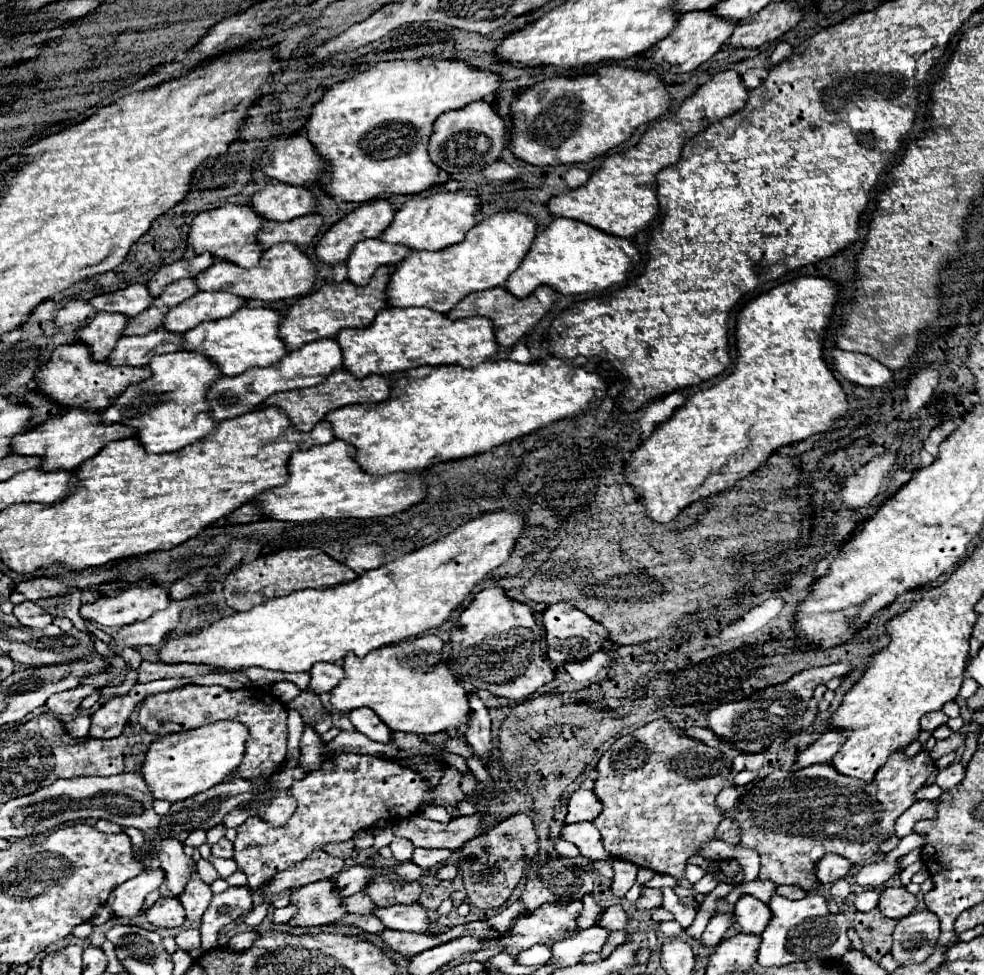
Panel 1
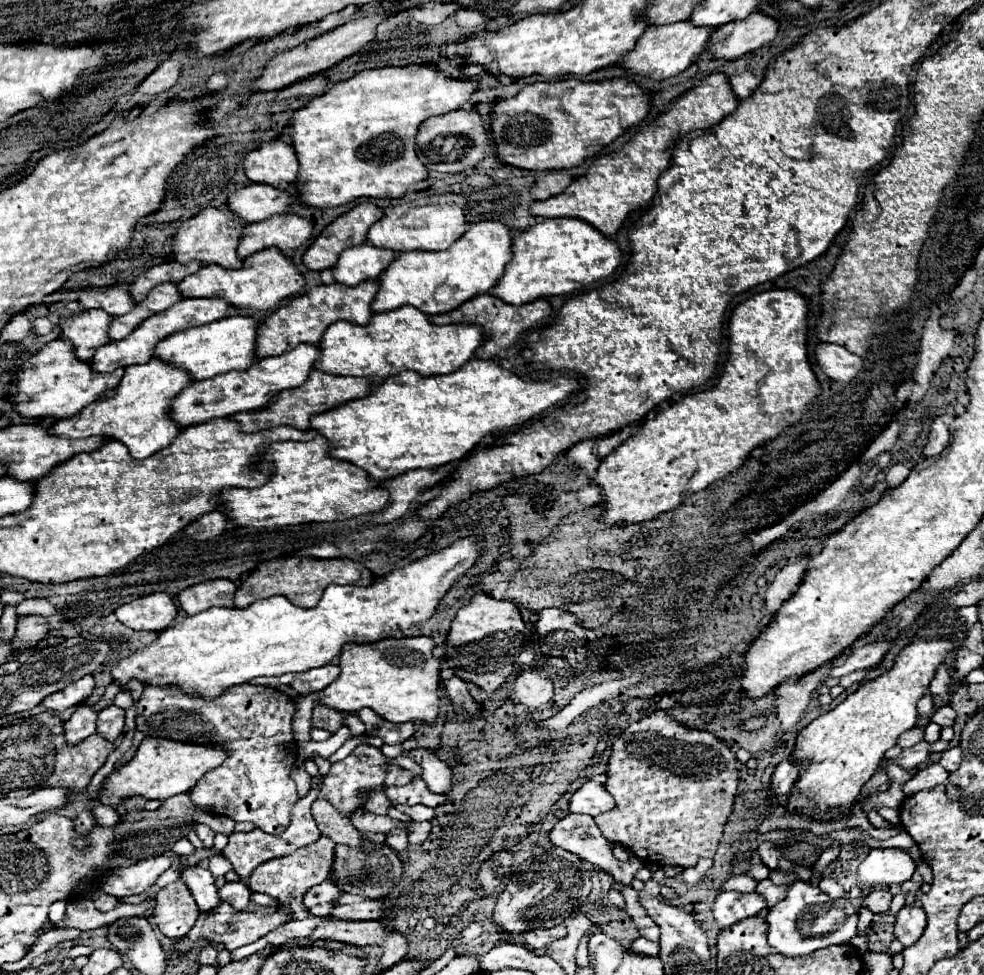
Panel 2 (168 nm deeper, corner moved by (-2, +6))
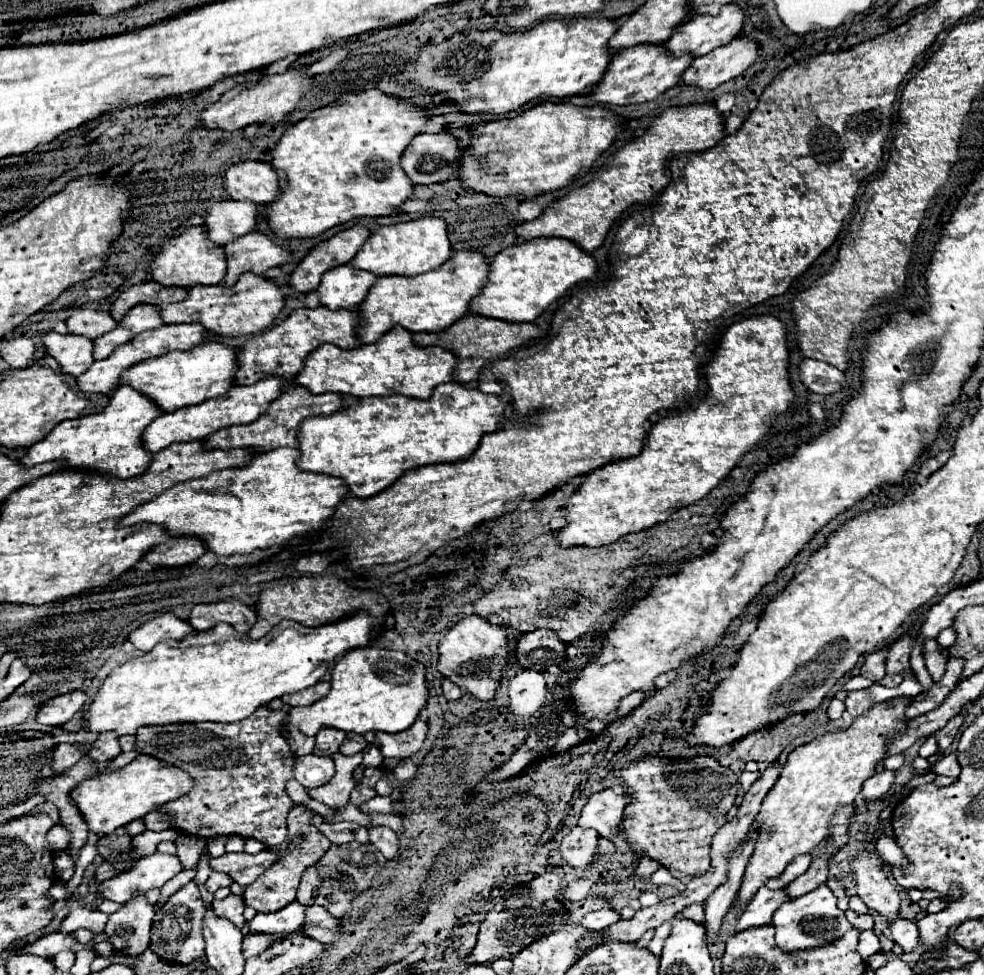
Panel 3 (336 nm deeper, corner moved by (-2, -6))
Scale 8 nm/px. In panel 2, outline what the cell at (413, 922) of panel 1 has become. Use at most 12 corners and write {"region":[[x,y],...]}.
{"region":[[342,894],[330,912],[338,920],[380,920],[380,900]]}

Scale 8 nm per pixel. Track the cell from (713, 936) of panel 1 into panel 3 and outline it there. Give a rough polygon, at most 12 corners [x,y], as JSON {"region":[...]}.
{"region":[[760,888],[736,930],[770,924],[778,906],[790,898],[782,890]]}

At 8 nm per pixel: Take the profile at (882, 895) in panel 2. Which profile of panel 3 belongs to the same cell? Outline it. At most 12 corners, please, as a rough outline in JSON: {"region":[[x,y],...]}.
{"region":[[846,910],[846,918],[860,930],[874,926],[872,914]]}

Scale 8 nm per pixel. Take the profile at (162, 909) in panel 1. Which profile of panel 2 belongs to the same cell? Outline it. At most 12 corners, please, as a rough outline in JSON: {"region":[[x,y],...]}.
{"region":[[188,886],[162,888],[152,916],[168,938],[184,938],[200,914]]}

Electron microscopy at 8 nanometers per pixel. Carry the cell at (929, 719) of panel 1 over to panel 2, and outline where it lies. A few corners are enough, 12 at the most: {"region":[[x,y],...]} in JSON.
{"region":[[950,706],[934,712],[932,722],[952,726],[956,712]]}

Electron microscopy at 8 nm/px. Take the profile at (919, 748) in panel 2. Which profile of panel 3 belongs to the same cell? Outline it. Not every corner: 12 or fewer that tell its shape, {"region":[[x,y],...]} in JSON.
{"region":[[896,772],[874,774],[864,782],[862,796],[876,804],[890,792]]}

